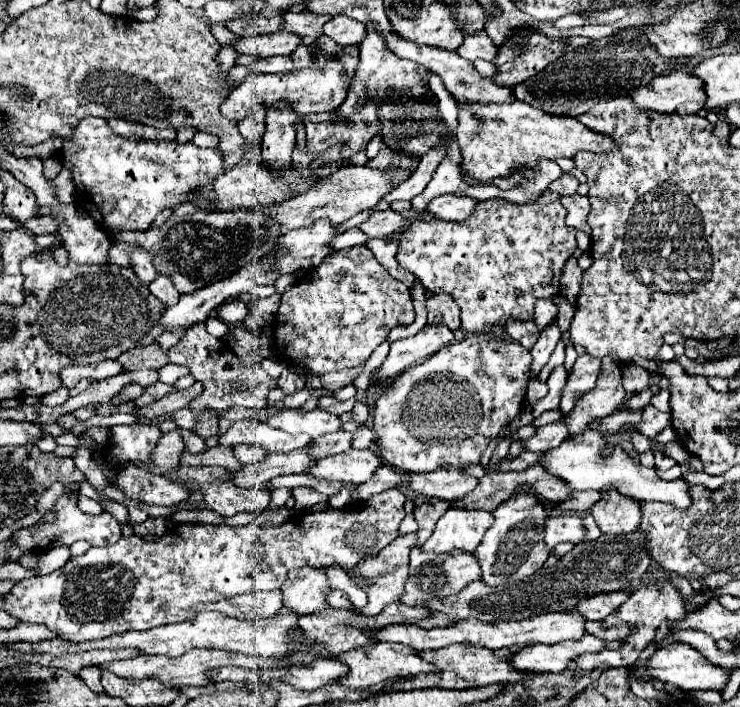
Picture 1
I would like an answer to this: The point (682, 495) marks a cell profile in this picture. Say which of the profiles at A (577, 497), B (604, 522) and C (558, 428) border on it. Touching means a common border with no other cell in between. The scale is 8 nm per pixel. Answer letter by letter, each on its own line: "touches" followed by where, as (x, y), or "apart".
A: touches (585, 490)
B: touches (622, 493)
C: touches (558, 445)

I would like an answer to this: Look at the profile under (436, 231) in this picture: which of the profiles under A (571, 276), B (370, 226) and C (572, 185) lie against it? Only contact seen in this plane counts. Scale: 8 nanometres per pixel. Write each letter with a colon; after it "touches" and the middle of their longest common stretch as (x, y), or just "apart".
A: touches (562, 273)
B: touches (404, 233)
C: touches (555, 192)

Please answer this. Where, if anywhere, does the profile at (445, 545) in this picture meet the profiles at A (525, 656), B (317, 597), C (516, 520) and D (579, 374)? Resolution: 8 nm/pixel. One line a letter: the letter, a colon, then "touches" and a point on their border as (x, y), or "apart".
A: apart
B: apart
C: touches (486, 531)
D: apart

